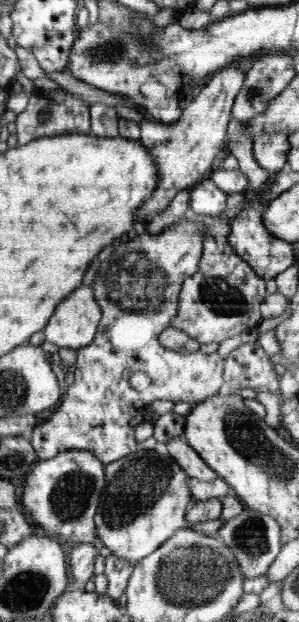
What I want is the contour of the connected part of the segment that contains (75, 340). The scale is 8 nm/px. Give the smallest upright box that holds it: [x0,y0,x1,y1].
[44,286,100,350]

